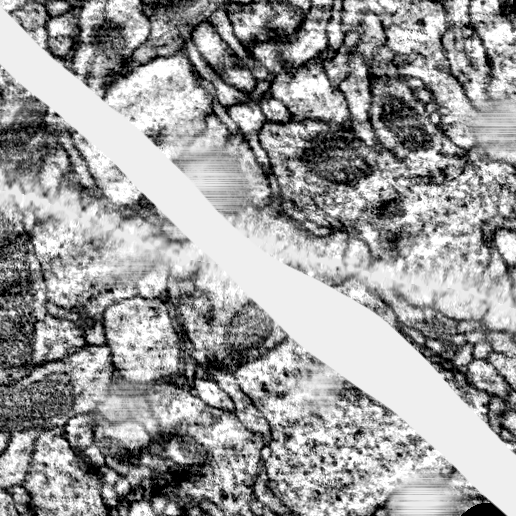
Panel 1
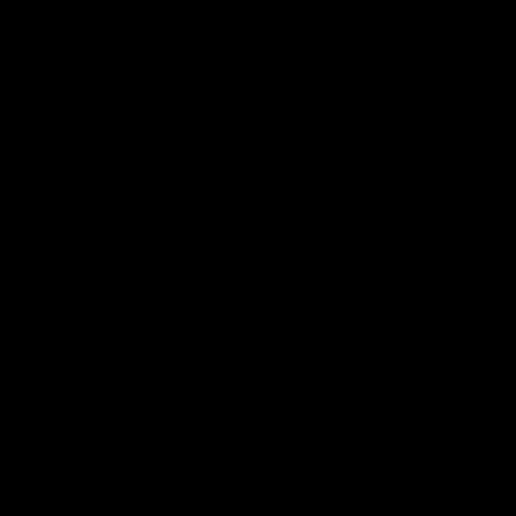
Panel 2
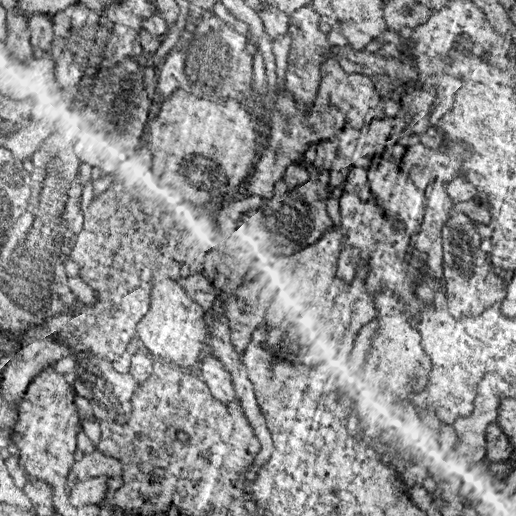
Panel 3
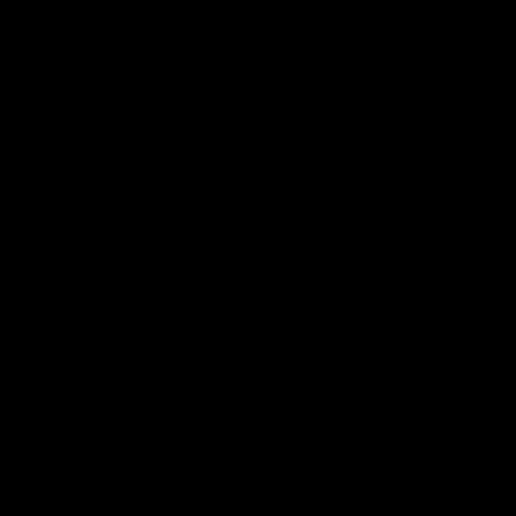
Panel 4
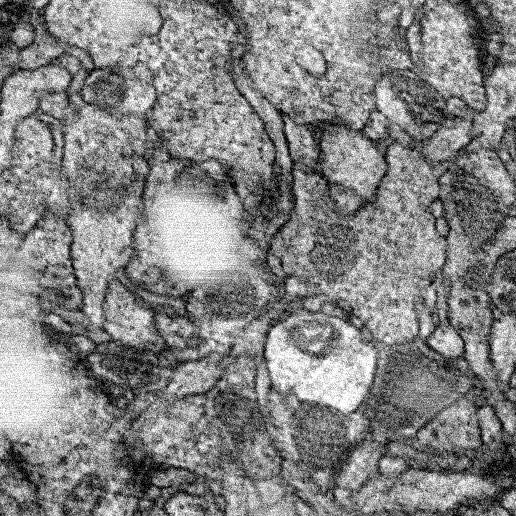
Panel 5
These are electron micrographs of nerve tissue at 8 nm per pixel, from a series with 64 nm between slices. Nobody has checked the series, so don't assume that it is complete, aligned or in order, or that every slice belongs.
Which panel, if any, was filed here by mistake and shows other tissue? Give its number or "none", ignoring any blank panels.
none

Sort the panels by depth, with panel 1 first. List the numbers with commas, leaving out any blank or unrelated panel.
1, 3, 5

